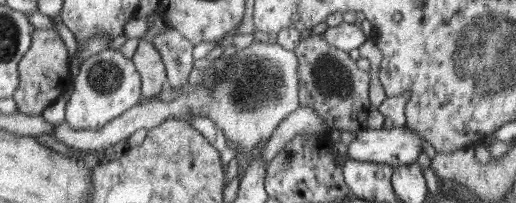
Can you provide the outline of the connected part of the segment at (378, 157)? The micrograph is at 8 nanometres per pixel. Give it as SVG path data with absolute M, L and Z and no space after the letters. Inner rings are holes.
M408 127L360 130L348 145L347 158L394 168L417 162L424 153L424 137Z

